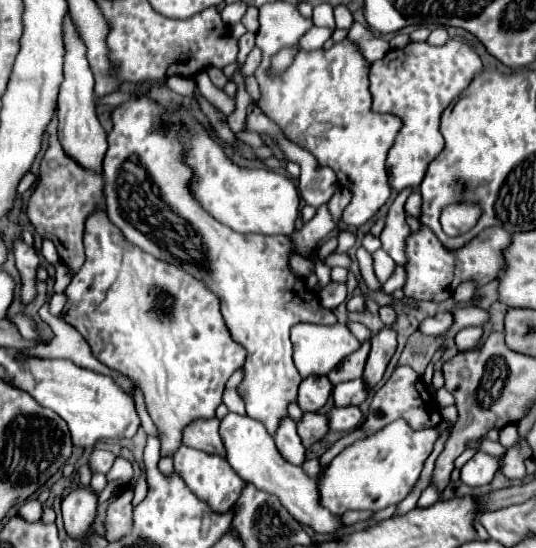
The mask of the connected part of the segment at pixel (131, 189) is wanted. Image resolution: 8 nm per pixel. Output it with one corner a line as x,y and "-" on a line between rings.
139,97
131,103
123,103
113,111
113,129
107,135
109,149
103,159
103,193
107,201
107,213
109,219
127,235
131,243
137,247
143,247
145,253
167,261
185,273
191,273
195,279
203,281
209,291
213,291
221,299
221,313
225,317
225,323
231,331
231,335
243,343
247,349
247,361
245,361
245,379
239,385
239,391
245,401
247,415
253,419
259,419
269,435
275,435
281,421
289,415
287,409
291,403
297,403
297,389
301,383
301,377
293,365
291,359
291,343
289,343
289,329
295,323
321,323
321,325
333,325
337,323
331,309
325,309
319,303
319,297
315,297
301,275
297,275
289,259
291,255
301,255
305,259
311,259
313,251
317,249
319,241
325,239
333,231
333,219
327,211
327,207
319,207
317,215
305,223
297,233
289,237
261,237
261,235
243,235
233,231
231,227
219,223
213,219
207,211
201,209
201,205
195,201
191,191
187,189
187,181
191,179
189,167
183,163
183,149
181,143
175,139
173,129
167,127
169,115
163,107
159,107
155,101
149,101
147,97

